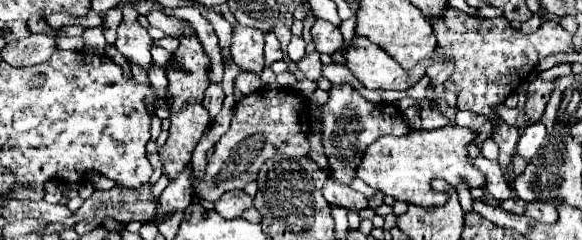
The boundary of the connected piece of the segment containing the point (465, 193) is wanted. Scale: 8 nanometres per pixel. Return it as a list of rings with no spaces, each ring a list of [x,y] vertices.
[[[461,182],[461,184],[457,184],[457,194],[461,198],[463,210],[471,212],[471,204],[473,204],[473,200],[471,200],[471,188],[465,188],[465,182]]]

